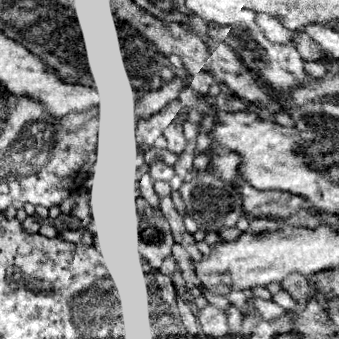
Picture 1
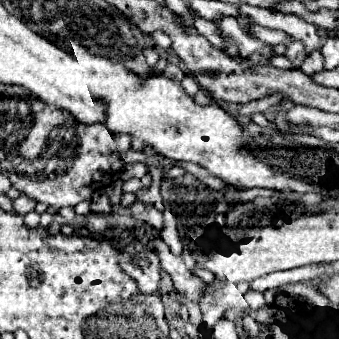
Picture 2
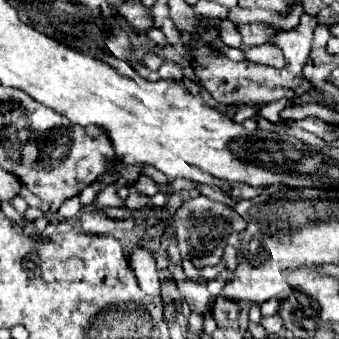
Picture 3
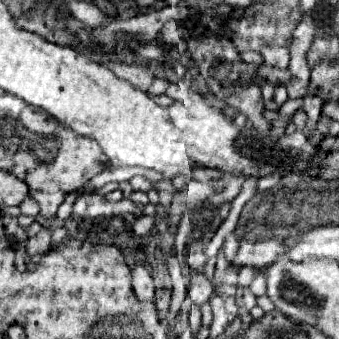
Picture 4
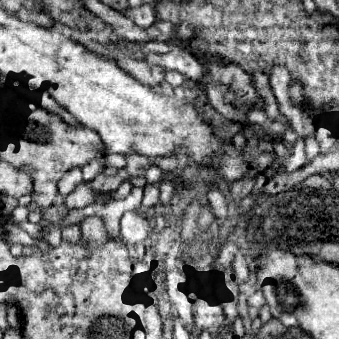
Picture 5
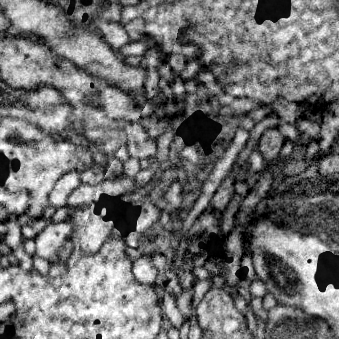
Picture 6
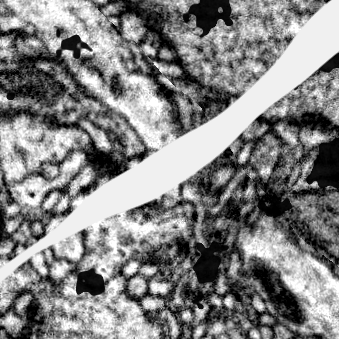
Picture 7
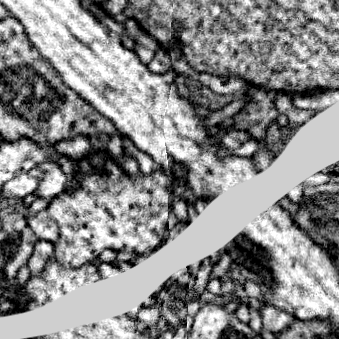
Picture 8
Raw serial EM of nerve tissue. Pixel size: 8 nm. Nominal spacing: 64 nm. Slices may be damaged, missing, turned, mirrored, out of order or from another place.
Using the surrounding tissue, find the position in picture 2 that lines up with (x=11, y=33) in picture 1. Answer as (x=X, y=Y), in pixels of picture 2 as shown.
(x=43, y=34)

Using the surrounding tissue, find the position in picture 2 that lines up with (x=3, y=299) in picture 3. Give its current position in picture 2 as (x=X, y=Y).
(x=4, y=302)

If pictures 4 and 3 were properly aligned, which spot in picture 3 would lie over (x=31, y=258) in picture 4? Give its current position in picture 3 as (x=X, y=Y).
(x=36, y=255)

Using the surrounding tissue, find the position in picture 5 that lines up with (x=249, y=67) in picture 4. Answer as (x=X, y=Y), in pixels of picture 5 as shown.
(x=250, y=79)

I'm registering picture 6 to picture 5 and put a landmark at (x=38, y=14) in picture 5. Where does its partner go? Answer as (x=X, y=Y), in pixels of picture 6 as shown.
(x=33, y=26)

